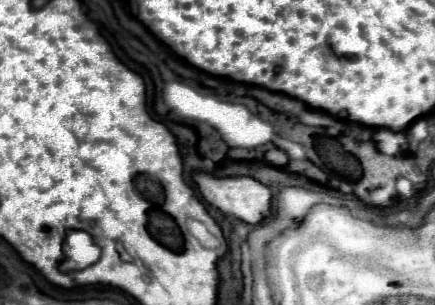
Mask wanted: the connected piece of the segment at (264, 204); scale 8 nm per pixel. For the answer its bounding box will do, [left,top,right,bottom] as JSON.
[192,171,272,225]

